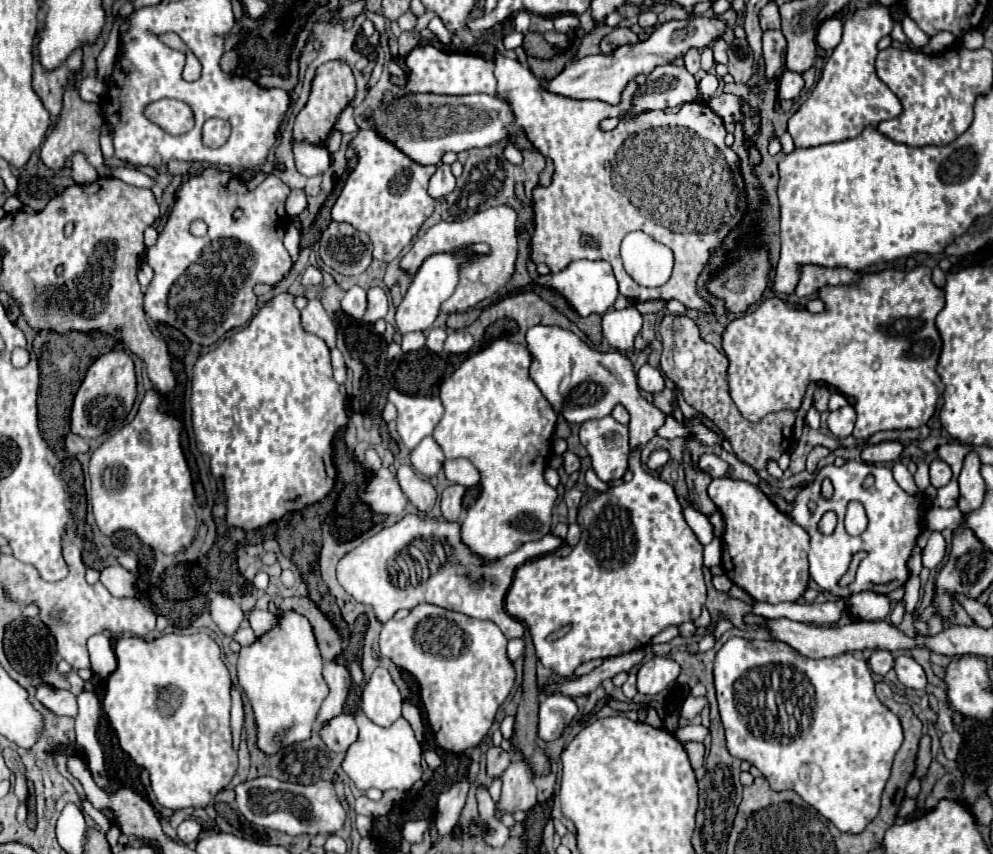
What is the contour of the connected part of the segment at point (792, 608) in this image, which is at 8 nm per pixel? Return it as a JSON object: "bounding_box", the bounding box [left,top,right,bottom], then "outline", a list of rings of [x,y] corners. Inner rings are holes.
{"bounding_box":[751,597,849,625],"outline":[[[841,597],[837,601],[827,601],[827,603],[759,603],[753,601],[751,609],[755,615],[777,619],[777,617],[787,617],[791,621],[801,621],[801,623],[815,623],[815,625],[837,625],[841,615],[847,609],[849,597]]]}

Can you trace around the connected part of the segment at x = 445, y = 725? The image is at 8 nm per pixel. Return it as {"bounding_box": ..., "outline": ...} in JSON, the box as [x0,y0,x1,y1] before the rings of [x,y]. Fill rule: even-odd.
{"bounding_box":[381,603,515,753],"outline":[[[422,603],[413,608],[402,620],[390,619],[381,630],[381,655],[411,673],[421,687],[421,699],[427,711],[429,725],[441,749],[451,753],[465,753],[479,745],[489,733],[495,713],[511,693],[515,683],[515,667],[507,657],[507,639],[493,621],[465,617],[463,613],[447,611],[437,605]]]}

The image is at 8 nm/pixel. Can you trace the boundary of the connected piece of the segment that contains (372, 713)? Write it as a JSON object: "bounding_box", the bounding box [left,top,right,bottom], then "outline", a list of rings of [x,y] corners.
{"bounding_box":[361,667,403,727],"outline":[[[377,667],[363,689],[361,709],[365,707],[365,715],[373,723],[389,727],[395,719],[401,717],[401,703],[403,697],[389,671],[385,667]]]}

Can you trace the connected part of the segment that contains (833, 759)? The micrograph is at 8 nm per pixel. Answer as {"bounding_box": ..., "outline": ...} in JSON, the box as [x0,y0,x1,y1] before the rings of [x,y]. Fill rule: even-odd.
{"bounding_box":[715,637,903,833],"outline":[[[741,637],[729,639],[719,649],[717,659],[715,659],[715,689],[717,689],[719,713],[721,713],[721,721],[723,721],[723,727],[725,727],[729,753],[733,753],[733,757],[737,757],[741,761],[749,761],[751,765],[755,765],[763,773],[763,777],[769,781],[771,789],[775,789],[775,791],[791,789],[791,791],[799,793],[803,801],[807,801],[811,807],[815,807],[839,831],[861,833],[873,821],[873,817],[877,817],[877,813],[879,813],[881,793],[883,793],[885,783],[891,775],[893,757],[903,743],[901,723],[897,721],[897,715],[891,709],[885,709],[885,705],[875,697],[875,691],[873,691],[875,683],[873,683],[873,677],[871,676],[872,672],[867,661],[855,657],[853,653],[843,653],[841,657],[829,657],[829,659],[809,659],[809,657],[803,657],[801,653],[797,653],[795,649],[791,649],[787,643],[781,643],[781,641],[747,641],[747,639],[741,639]]]}

